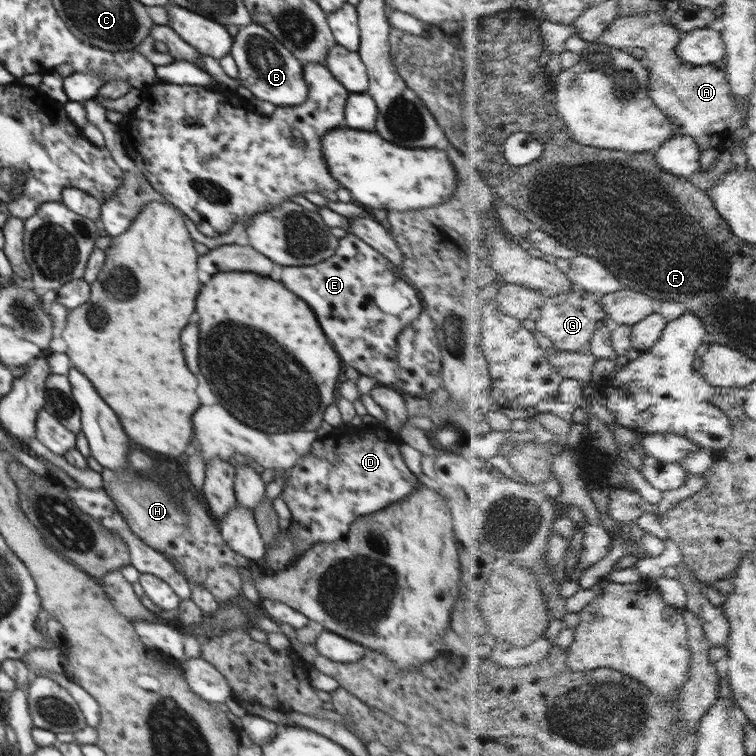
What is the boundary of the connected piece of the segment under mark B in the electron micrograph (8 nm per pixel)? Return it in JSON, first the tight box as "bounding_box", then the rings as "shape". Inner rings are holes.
{"bounding_box":[231,23,309,108],"shape":[[[252,23],[239,27],[233,38],[231,48],[240,86],[252,91],[254,98],[270,102],[282,108],[290,105],[304,105],[309,99],[309,89],[306,85],[302,63],[287,49],[270,31],[262,25]]]}

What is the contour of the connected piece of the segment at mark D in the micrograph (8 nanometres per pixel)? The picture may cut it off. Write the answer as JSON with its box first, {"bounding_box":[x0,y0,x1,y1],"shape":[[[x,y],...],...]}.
{"bounding_box":[282,422,420,552],"shape":[[[380,422],[363,425],[360,428],[333,430],[330,435],[313,442],[310,452],[306,452],[289,469],[290,479],[285,482],[282,497],[291,512],[288,532],[298,539],[299,552],[310,551],[312,545],[332,542],[348,534],[350,523],[360,515],[374,514],[412,493],[420,480],[405,464],[402,458],[403,440],[394,432],[388,432]]]}

